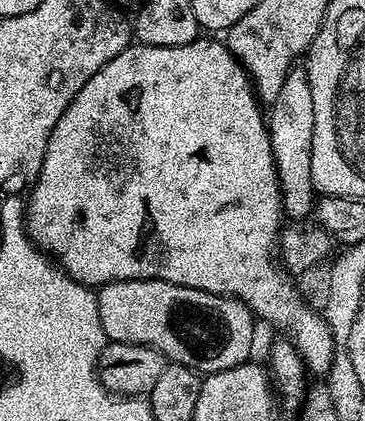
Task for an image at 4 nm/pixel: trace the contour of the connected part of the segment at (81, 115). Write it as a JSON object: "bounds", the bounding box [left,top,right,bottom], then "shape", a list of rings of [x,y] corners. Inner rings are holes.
{"bounds":[25,36,333,375],"shape":[[[199,36],[195,41],[179,44],[175,48],[130,44],[126,50],[119,52],[119,56],[115,56],[115,60],[103,64],[103,68],[99,68],[99,72],[95,72],[95,76],[91,76],[91,80],[83,84],[83,88],[79,88],[75,100],[71,100],[67,112],[59,116],[59,124],[55,124],[47,140],[47,152],[43,156],[41,171],[27,194],[25,229],[29,232],[29,239],[40,246],[44,253],[56,259],[66,274],[90,288],[100,288],[109,282],[122,282],[132,278],[154,278],[176,286],[199,288],[203,292],[237,298],[260,321],[262,318],[267,325],[285,333],[282,335],[297,349],[310,375],[328,375],[333,363],[333,333],[329,323],[305,303],[304,296],[293,287],[294,279],[275,259],[278,237],[283,229],[281,185],[277,179],[269,127],[262,103],[253,92],[249,75],[229,51],[228,45],[224,41],[216,42],[213,38],[216,37]]]}

